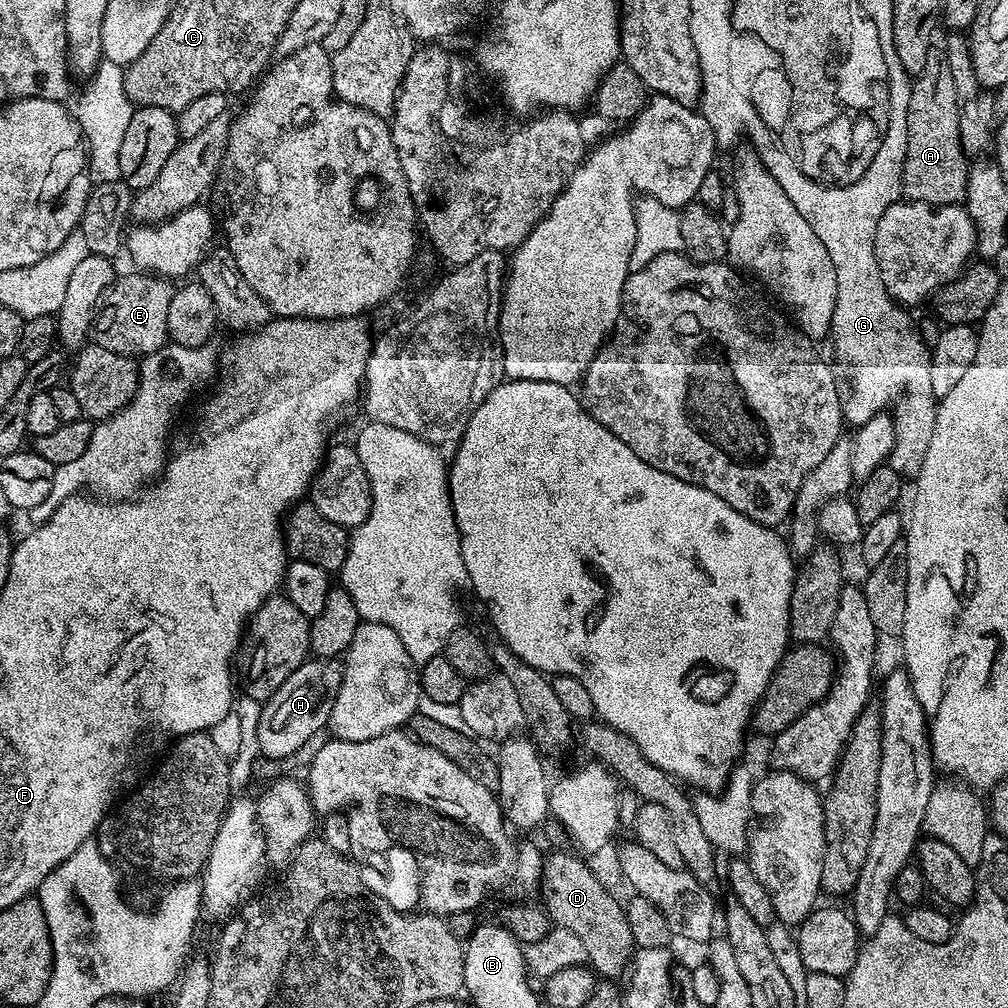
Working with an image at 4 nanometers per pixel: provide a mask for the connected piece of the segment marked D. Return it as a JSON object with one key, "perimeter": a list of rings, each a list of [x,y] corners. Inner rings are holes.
{"perimeter":[[[552,850],[542,860],[538,889],[538,896],[544,899],[540,899],[542,907],[553,925],[571,930],[580,939],[588,955],[588,964],[597,977],[623,977],[634,955],[624,904],[616,901],[604,889],[603,882],[592,873],[590,865],[583,864],[578,857],[568,852],[560,851],[564,850]]]}

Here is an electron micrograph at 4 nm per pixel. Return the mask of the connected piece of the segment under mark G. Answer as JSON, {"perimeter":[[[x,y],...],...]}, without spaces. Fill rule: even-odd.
{"perimeter":[[[885,159],[878,169],[878,176],[866,174],[860,184],[848,188],[848,192],[824,192],[824,188],[808,184],[808,176],[802,174],[798,166],[790,168],[788,174],[792,176],[790,182],[800,188],[806,182],[808,214],[802,214],[802,218],[810,222],[810,230],[814,230],[822,246],[826,246],[826,254],[830,254],[838,278],[830,341],[848,379],[848,392],[846,388],[846,395],[840,402],[843,419],[853,426],[865,424],[897,399],[894,411],[896,437],[886,464],[902,478],[915,478],[922,470],[936,421],[938,400],[930,386],[932,354],[929,345],[924,345],[915,322],[886,290],[874,254],[874,230],[878,230],[878,218],[882,218],[892,204],[902,200],[901,161]]]}

